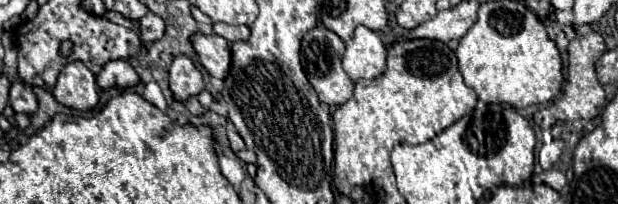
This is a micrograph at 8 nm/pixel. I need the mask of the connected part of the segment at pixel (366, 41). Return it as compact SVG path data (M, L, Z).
M357 26L355 36L347 42L347 52L343 56L343 70L351 80L373 80L385 72L385 46L379 36L365 28Z

